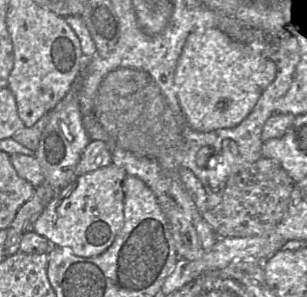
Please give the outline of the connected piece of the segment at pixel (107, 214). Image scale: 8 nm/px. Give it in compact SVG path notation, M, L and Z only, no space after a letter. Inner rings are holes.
M110 163L77 177L60 190L35 217L33 231L49 240L52 247L68 247L79 257L91 258L104 253L124 224L122 181L127 172Z

